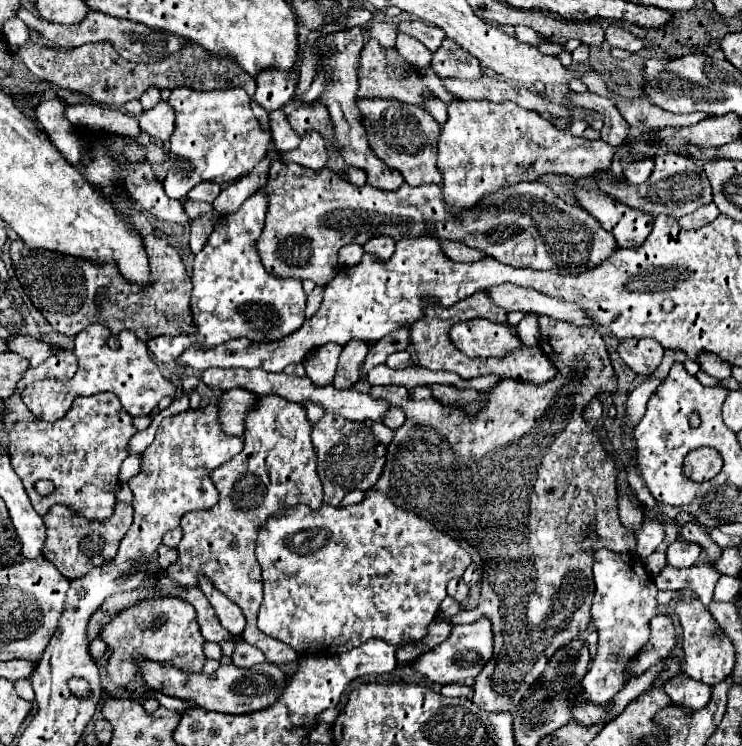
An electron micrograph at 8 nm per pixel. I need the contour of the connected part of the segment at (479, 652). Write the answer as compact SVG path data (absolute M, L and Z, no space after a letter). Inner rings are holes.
M480 618L478 622L472 624L462 624L456 626L454 632L440 644L422 654L416 662L414 668L428 676L432 682L446 684L446 682L456 682L456 680L466 680L466 678L476 678L482 666L492 658L492 626L488 618Z

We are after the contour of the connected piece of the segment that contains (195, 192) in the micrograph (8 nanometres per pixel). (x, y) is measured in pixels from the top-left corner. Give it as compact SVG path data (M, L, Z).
M204 182L204 184L198 184L194 186L190 192L188 192L188 200L198 200L198 202L214 202L216 196L220 194L220 186L218 184L212 184L212 182Z

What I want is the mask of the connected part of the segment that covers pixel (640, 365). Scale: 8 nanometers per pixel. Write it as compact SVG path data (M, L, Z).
M626 338L618 344L618 356L640 376L650 376L662 362L664 348L650 338Z

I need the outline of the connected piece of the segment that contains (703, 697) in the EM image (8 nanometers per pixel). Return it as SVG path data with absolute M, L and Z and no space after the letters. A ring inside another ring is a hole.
M678 674L674 678L668 678L662 684L662 688L672 698L674 704L692 706L696 710L700 710L700 708L704 708L708 704L710 692L712 692L712 688L708 684L690 680L688 676L682 676L682 674Z

